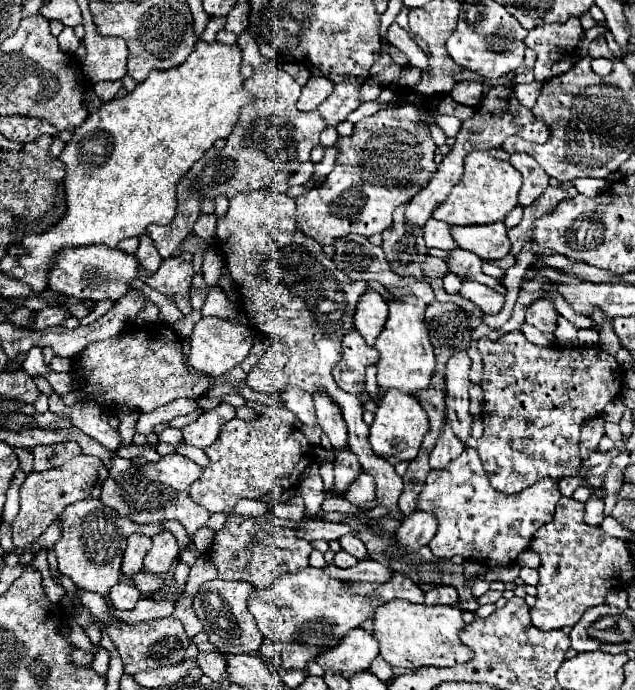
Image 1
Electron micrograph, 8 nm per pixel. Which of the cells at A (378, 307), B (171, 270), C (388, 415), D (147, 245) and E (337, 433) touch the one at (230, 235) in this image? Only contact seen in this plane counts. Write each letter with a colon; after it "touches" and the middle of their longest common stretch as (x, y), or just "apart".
A: touches (356, 309)
B: apart
C: touches (374, 451)
D: apart
E: touches (340, 412)

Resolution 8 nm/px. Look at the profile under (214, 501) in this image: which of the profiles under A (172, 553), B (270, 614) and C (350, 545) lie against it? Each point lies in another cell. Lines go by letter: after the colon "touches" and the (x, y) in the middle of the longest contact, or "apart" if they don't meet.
A: apart
B: apart
C: apart

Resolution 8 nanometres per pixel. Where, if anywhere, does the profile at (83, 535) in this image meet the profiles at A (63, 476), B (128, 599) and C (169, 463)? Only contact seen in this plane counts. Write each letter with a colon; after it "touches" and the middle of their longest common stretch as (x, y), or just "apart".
A: touches (77, 501)
B: touches (113, 586)
C: touches (115, 511)

